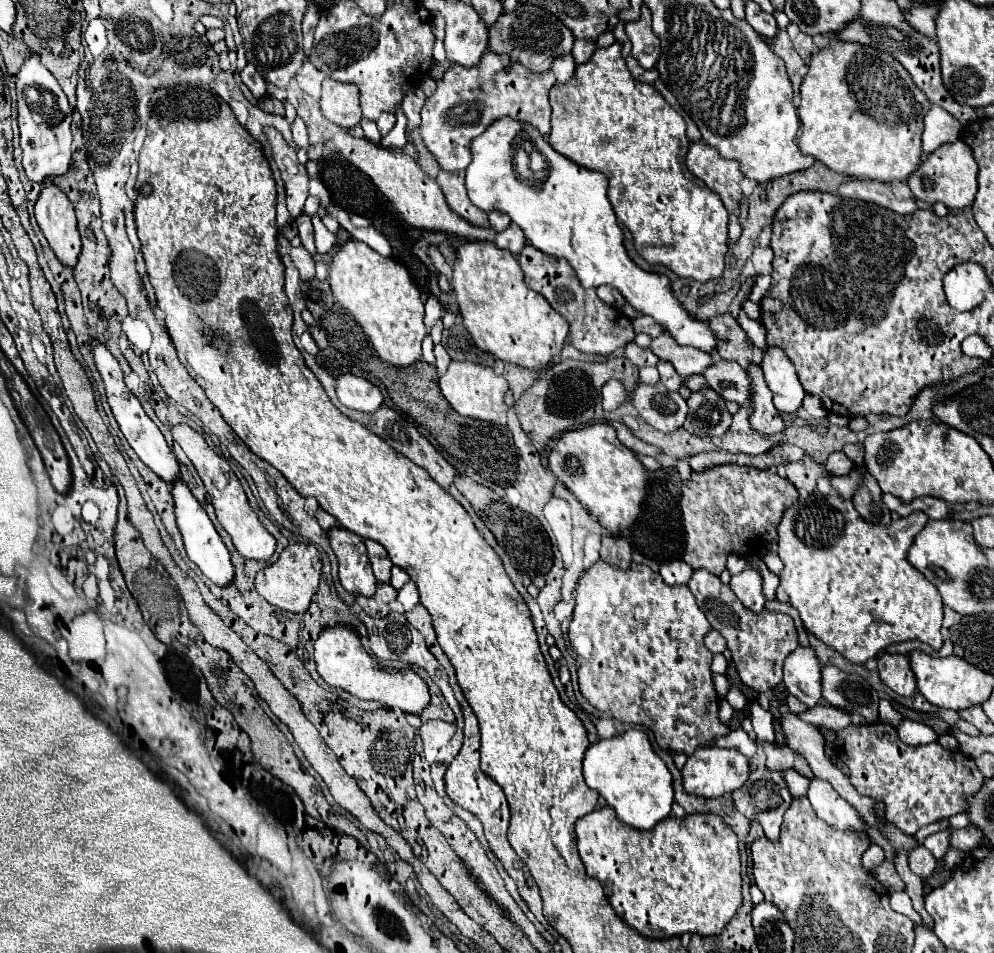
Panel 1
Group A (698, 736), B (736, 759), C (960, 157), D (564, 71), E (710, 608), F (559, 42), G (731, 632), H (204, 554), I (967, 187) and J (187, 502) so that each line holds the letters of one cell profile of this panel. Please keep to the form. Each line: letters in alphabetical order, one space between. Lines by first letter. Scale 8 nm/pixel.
A
B
C I
D
E G
F
H J

